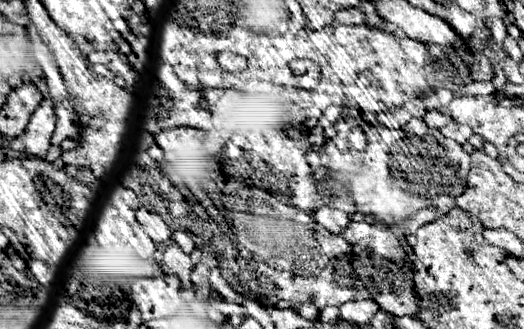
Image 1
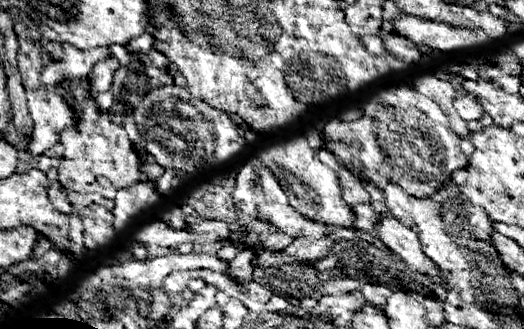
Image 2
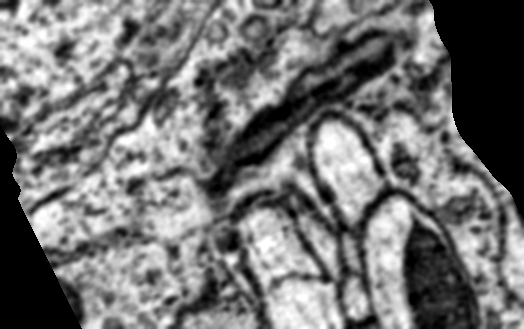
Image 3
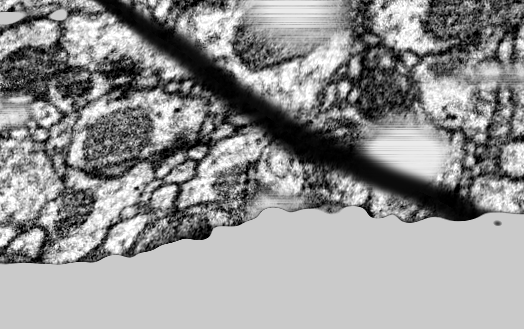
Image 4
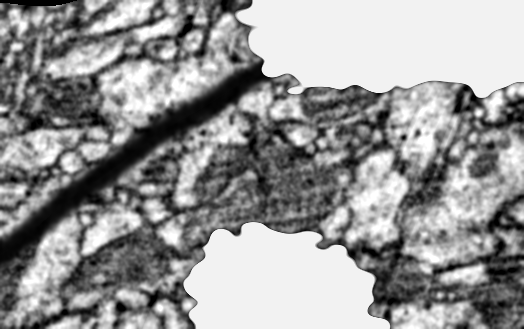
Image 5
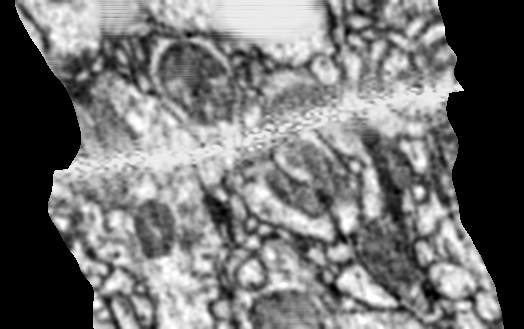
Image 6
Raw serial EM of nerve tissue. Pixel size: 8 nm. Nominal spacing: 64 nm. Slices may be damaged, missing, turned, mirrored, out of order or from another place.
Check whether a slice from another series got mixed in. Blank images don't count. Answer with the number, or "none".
3

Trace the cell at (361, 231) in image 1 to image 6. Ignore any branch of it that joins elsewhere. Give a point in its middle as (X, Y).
(356, 279)

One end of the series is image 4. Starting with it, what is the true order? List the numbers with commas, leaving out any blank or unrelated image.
4, 2, 6, 5, 1

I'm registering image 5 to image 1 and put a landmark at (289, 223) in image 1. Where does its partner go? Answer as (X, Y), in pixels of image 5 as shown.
(208, 214)

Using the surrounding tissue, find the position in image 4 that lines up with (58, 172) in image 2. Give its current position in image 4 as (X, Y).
(461, 174)

